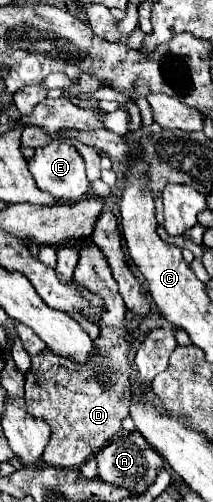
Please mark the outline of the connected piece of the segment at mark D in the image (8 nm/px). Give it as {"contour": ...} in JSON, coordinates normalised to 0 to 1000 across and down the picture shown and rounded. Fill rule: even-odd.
{"contour":[[[380,482],[380,514],[352,534],[352,562],[455,582],[493,598],[493,629],[474,641],[474,669],[446,677],[455,709],[437,725],[362,729],[315,713],[249,701],[183,701],[146,709],[146,733],[117,741],[117,801],[127,821],[164,833],[202,833],[239,849],[239,876],[202,900],[202,916],[268,932],[371,932],[437,904],[521,880],[568,857],[568,841],[606,821],[606,745],[596,725],[606,685],[587,677],[587,606],[549,578],[549,562],[521,550],[521,534],[493,510],[437,482]]]}

